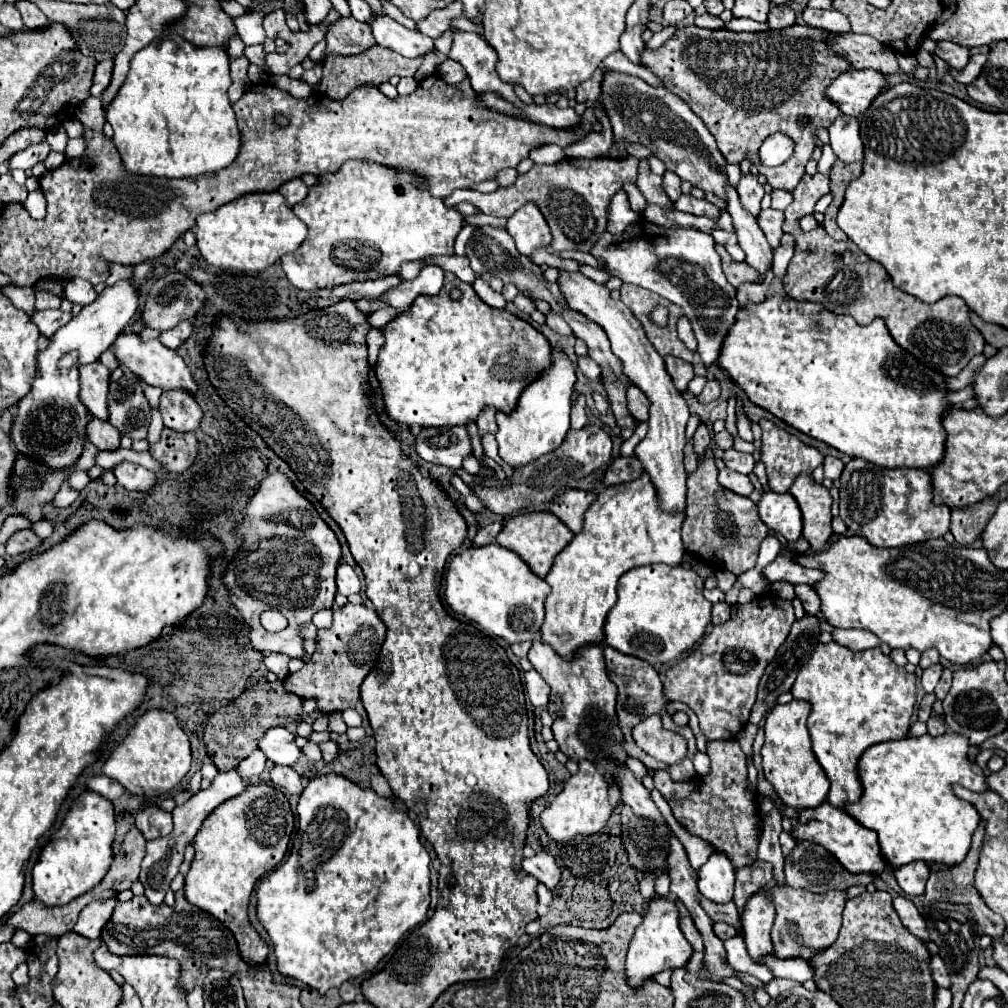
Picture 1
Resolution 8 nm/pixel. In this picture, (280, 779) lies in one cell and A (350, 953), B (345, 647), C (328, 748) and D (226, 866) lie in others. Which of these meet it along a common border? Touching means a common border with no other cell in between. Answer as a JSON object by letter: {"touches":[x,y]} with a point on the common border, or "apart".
{"A":{"touches":[302,789]},"B":"apart","C":"apart","D":{"touches":[280,788]}}

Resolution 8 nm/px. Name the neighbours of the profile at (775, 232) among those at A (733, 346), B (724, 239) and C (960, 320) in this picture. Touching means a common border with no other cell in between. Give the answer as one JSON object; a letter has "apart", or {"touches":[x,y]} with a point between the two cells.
{"A":"apart","B":"apart","C":{"touches":[783,222]}}

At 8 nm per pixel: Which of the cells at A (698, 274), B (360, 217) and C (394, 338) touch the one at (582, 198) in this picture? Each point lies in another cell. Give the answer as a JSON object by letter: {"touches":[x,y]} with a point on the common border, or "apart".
{"A":{"touches":[597,241]},"B":{"touches":[448,205]},"C":"apart"}

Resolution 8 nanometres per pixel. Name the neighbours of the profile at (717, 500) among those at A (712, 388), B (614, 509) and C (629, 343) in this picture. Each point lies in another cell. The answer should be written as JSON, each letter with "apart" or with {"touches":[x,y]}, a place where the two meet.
{"A":"apart","B":{"touches":[680,533]},"C":{"touches":[685,494]}}

